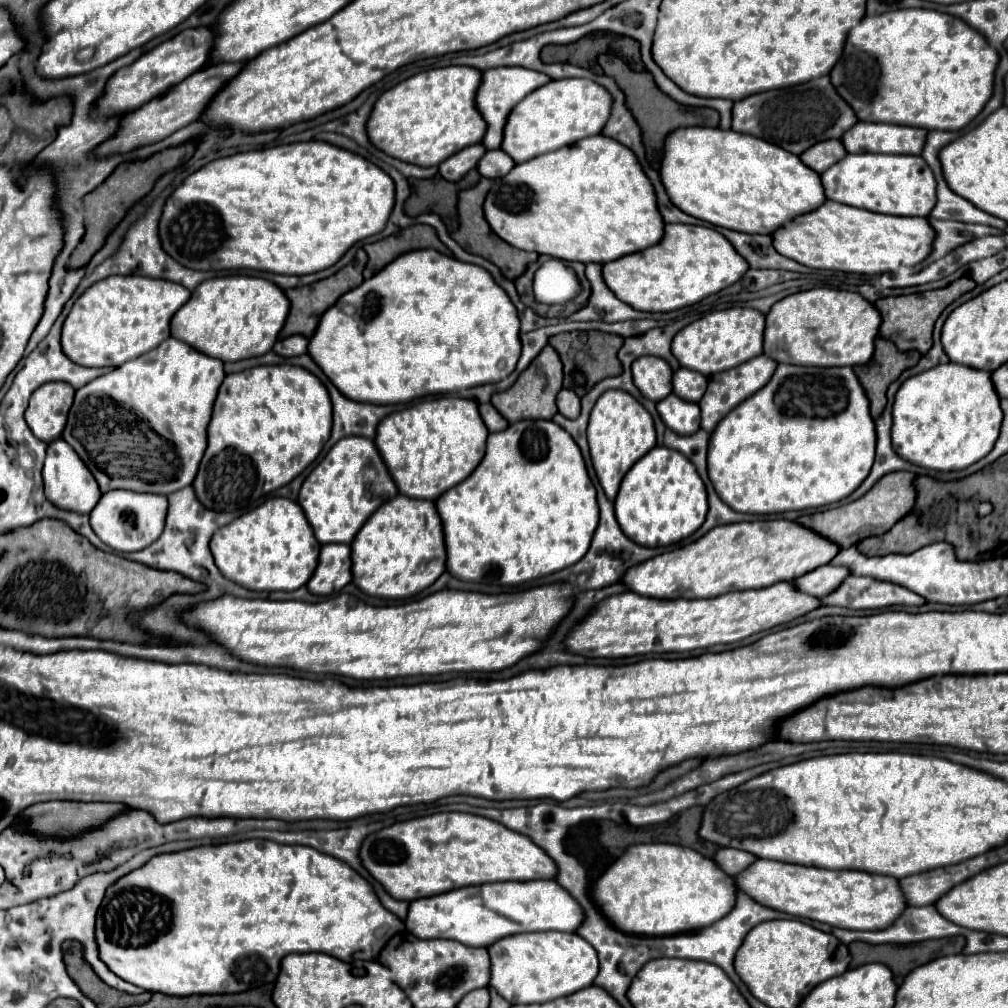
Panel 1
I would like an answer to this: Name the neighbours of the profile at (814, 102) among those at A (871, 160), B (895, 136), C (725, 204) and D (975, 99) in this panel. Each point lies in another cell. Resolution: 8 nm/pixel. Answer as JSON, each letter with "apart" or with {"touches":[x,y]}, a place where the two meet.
{"A":"apart","B":{"touches":[849,128]},"C":{"touches":[765,140]},"D":{"touches":[843,98]}}

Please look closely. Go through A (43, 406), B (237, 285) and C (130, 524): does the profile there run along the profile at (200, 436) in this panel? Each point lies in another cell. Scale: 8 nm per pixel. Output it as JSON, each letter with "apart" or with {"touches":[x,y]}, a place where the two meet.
{"A":{"touches":[68,413]},"B":{"touches":[196,349]},"C":{"touches":[128,490]}}

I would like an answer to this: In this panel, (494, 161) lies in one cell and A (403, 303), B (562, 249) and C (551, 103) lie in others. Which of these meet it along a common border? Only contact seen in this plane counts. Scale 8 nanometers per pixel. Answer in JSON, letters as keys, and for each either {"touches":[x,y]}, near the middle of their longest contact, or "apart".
{"A":"apart","B":{"touches":[505,174]},"C":{"touches":[508,155]}}

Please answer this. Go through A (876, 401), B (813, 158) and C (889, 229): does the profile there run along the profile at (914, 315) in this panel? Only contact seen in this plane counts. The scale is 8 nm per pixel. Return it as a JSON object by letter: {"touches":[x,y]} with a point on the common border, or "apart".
{"A":{"touches":[901,350]},"B":"apart","C":"apart"}

